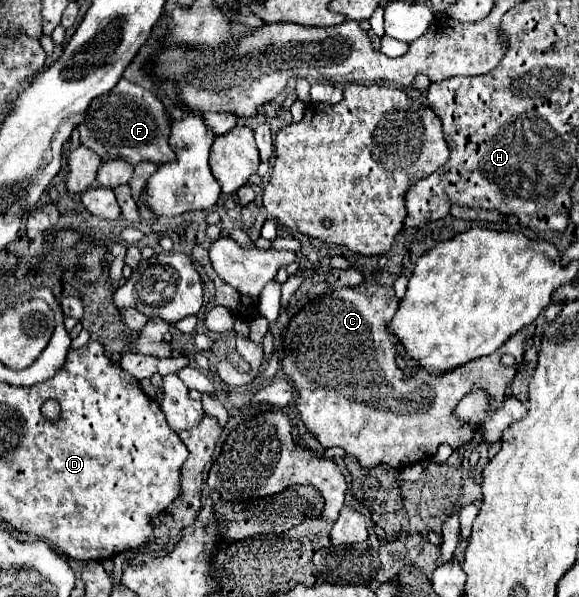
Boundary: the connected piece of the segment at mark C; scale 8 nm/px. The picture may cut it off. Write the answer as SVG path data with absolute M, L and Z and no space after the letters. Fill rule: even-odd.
M362 283L358 287L334 289L328 291L326 295L316 297L314 301L308 301L290 319L282 335L284 351L280 365L284 375L294 383L298 395L296 411L300 419L324 449L340 447L344 449L346 455L356 457L362 467L388 465L394 469L402 469L420 463L424 459L430 459L440 443L458 449L460 445L470 441L476 425L472 423L462 425L452 415L456 403L470 389L482 387L492 395L492 409L496 409L500 401L506 397L506 387L510 385L516 367L524 355L524 333L520 331L518 335L512 335L502 345L502 349L494 351L494 355L468 361L462 367L448 371L446 375L442 373L440 377L434 377L426 369L418 369L416 373L408 375L396 363L396 355L400 355L404 347L398 343L398 337L388 331L388 323L396 315L398 305L400 301L394 295L394 287ZM502 355L512 355L516 359L516 365L514 367L502 365L500 363Z

